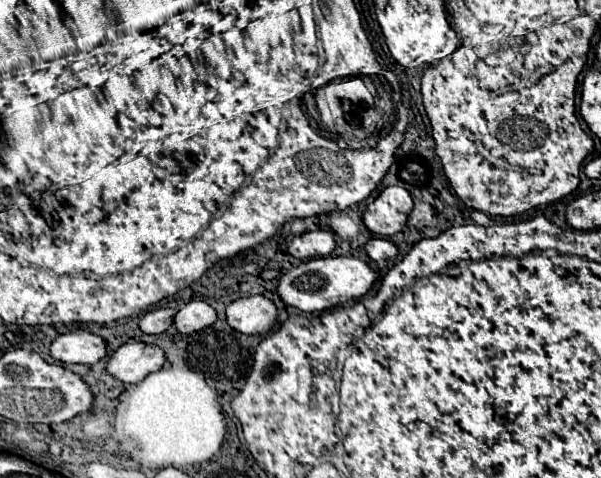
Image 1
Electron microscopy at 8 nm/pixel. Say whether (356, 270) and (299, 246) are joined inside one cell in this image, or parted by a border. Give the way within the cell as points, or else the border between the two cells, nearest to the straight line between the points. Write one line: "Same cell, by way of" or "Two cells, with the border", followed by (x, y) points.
Two cells, with the border (298, 262), (306, 262), (307, 260), (313, 258), (334, 255)

